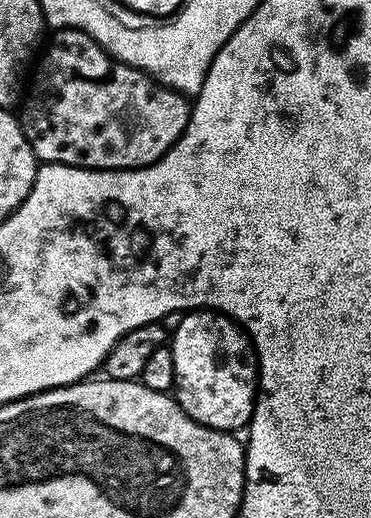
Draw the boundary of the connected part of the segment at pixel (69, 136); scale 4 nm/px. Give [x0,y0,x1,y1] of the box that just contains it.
[18,27,192,171]

